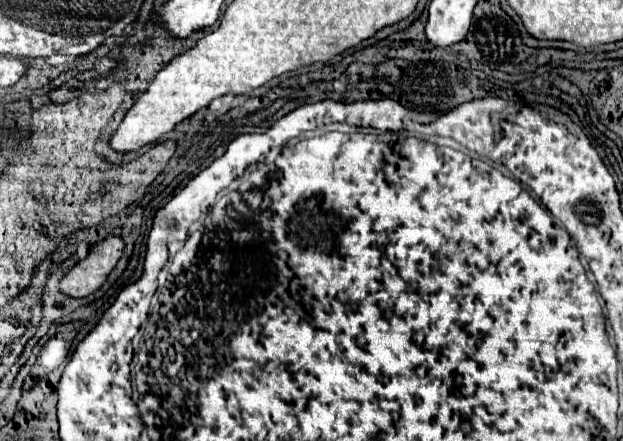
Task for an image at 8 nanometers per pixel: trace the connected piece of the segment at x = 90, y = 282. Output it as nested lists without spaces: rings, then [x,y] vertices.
[[[109,235],[97,243],[87,257],[71,269],[67,277],[61,279],[61,291],[69,297],[87,297],[97,291],[109,273],[115,269],[123,253],[123,239]]]

